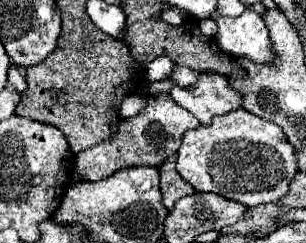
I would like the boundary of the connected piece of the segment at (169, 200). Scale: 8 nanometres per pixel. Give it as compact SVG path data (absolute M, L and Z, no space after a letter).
M171 155L171 157L159 167L161 193L163 193L163 203L165 203L167 209L173 209L175 203L177 203L181 197L197 193L197 191L177 173L175 161L177 161L177 155Z

